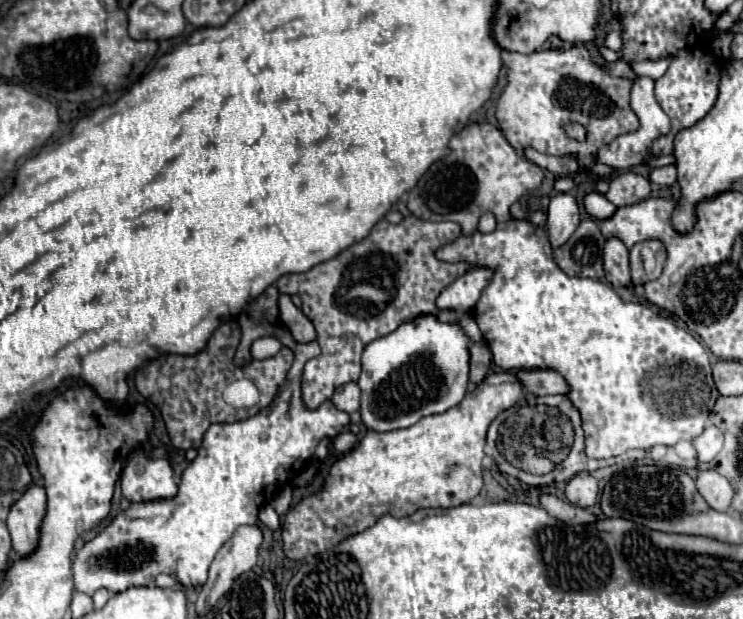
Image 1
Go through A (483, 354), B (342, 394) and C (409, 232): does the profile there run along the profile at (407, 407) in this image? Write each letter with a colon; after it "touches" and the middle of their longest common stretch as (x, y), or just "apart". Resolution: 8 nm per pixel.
A: touches (468, 363)
B: touches (360, 396)
C: touches (394, 330)

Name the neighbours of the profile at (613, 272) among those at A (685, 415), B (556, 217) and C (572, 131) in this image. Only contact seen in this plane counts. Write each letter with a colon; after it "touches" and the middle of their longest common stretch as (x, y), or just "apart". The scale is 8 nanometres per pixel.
A: touches (609, 284)
B: apart
C: apart

